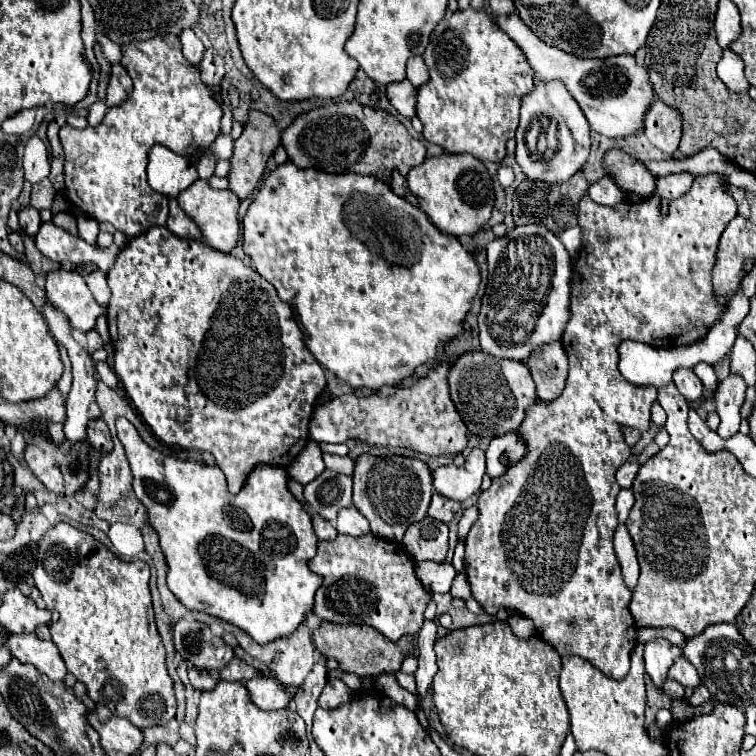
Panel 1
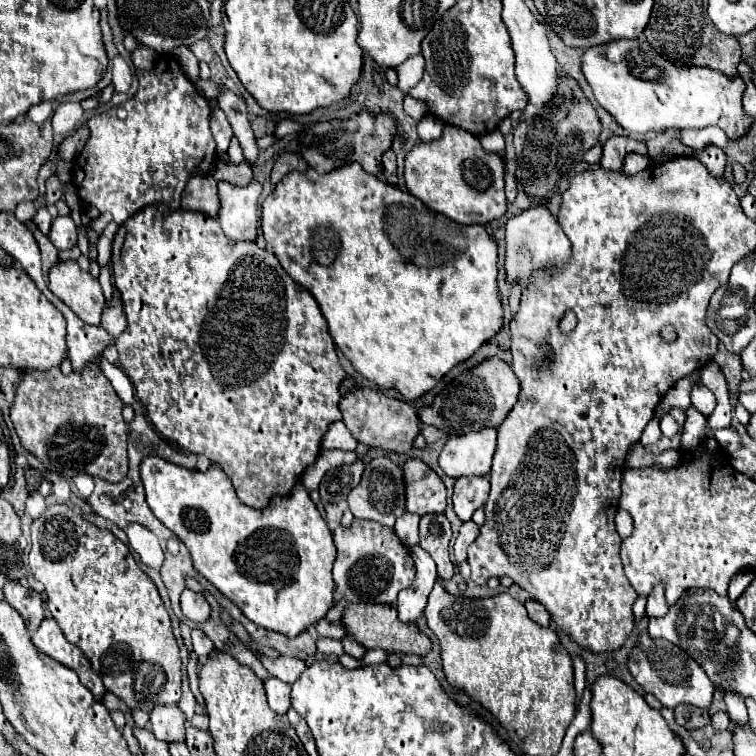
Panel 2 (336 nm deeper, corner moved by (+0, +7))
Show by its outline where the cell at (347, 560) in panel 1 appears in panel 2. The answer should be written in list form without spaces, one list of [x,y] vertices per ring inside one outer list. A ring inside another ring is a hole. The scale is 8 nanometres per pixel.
[[[353,518],[351,526],[337,526],[333,530],[333,540],[337,546],[337,558],[333,564],[335,592],[347,602],[363,604],[393,604],[397,594],[413,584],[415,566],[409,550],[399,542],[391,528],[381,526],[373,520]]]

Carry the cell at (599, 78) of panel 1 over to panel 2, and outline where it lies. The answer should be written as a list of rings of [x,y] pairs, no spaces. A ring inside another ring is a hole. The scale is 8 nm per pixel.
[[[645,36],[591,46],[581,56],[581,68],[599,106],[629,132],[645,134],[667,128],[699,130],[705,126],[719,126],[731,140],[737,140],[745,136],[753,124],[753,118],[741,108],[745,84],[739,76],[729,80],[719,70],[709,70],[705,66],[675,68],[649,46]]]

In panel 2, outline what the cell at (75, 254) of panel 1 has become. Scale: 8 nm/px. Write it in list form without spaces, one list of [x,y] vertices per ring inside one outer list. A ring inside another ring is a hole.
[[[57,216],[51,224],[51,232],[49,232],[49,240],[53,242],[53,246],[57,250],[69,250],[75,246],[77,242],[77,228],[75,222],[71,220],[71,216]]]

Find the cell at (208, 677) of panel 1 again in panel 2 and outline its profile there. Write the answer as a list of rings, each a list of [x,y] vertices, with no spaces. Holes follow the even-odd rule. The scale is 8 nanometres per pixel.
[[[193,628],[193,650],[199,656],[199,660],[209,658],[209,654],[213,652],[213,648],[215,648],[213,642],[199,628]]]

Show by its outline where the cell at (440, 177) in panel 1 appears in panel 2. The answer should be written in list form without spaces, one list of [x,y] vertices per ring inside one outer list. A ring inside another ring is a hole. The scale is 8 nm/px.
[[[443,126],[443,136],[433,142],[417,142],[405,158],[405,182],[413,196],[435,212],[459,224],[487,224],[507,210],[503,190],[503,160],[487,154],[479,138],[457,128]]]

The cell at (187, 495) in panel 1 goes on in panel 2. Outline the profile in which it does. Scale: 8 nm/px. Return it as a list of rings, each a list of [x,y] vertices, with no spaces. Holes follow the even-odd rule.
[[[145,456],[139,468],[151,512],[187,546],[193,568],[225,598],[245,610],[243,614],[253,624],[291,638],[307,630],[307,626],[317,624],[333,606],[335,582],[331,578],[331,566],[335,560],[335,544],[327,522],[311,502],[303,482],[297,482],[287,496],[273,496],[267,508],[255,510],[239,502],[231,480],[217,466],[199,472],[171,464],[165,458]]]

